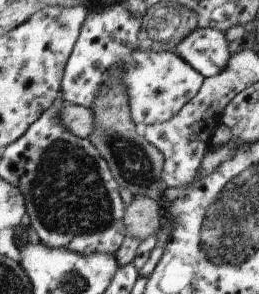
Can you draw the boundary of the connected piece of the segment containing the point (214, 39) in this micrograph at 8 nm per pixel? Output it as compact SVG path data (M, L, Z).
M201 27L185 36L175 46L175 53L204 78L219 74L232 55L224 33L217 29Z

